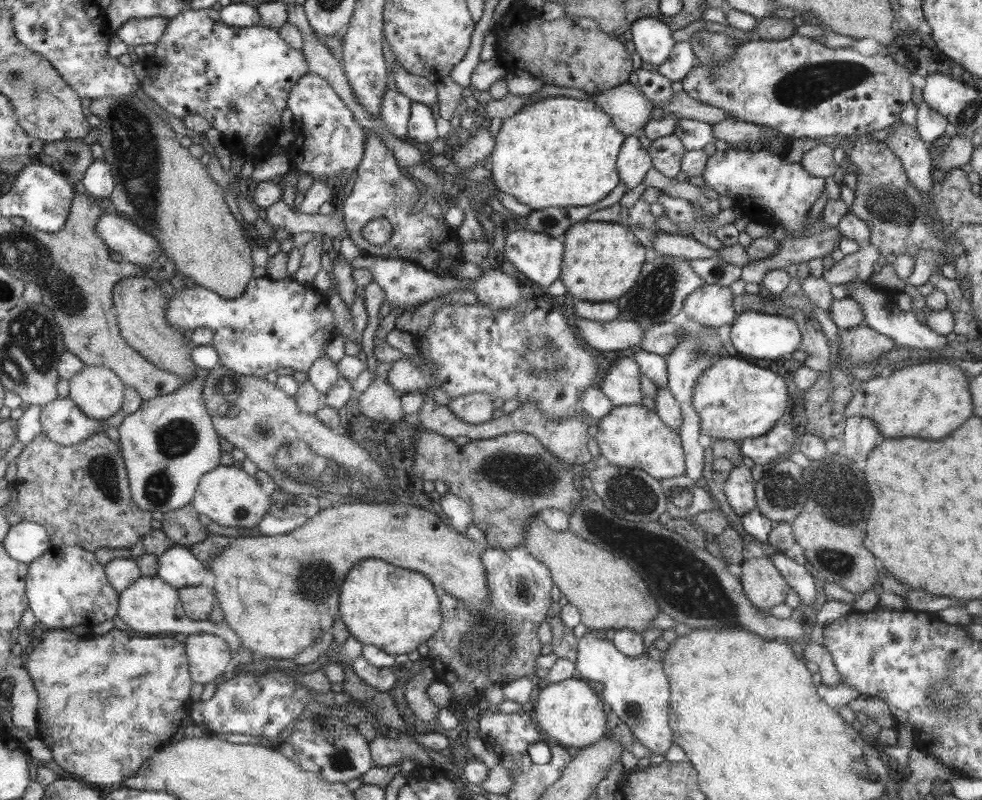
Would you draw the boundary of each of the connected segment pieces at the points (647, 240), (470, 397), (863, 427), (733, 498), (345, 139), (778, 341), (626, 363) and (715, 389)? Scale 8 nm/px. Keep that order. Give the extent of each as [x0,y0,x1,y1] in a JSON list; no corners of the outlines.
[[626,199,658,248],[448,393,493,423],[841,416,879,462],[720,464,755,514],[288,74,365,182],[729,311,799,360],[598,354,642,406],[692,356,787,444]]

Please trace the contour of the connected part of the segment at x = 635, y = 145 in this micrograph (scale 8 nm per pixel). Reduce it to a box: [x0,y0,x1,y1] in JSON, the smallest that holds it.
[617,136,652,190]

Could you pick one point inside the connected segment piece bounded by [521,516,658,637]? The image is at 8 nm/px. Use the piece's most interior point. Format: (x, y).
(606, 591)

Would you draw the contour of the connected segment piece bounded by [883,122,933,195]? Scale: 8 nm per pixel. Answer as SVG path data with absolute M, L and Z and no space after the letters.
M897 122L890 128L891 131L883 142L900 159L913 188L916 188L922 195L928 195L926 192L932 183L930 172L933 169L929 145L920 139L915 126Z

